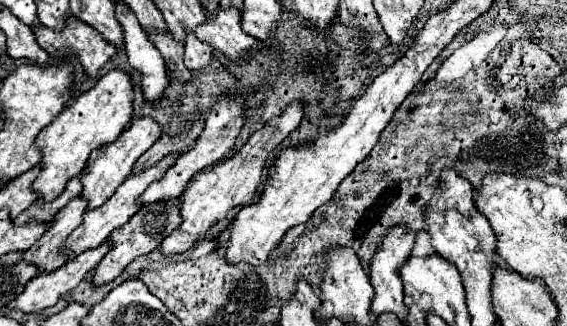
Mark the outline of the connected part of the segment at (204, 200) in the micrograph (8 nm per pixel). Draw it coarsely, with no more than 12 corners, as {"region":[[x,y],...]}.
{"region":[[301,101],[181,195],[183,223],[163,239],[185,253],[233,207],[249,205],[269,153],[299,127]]}

